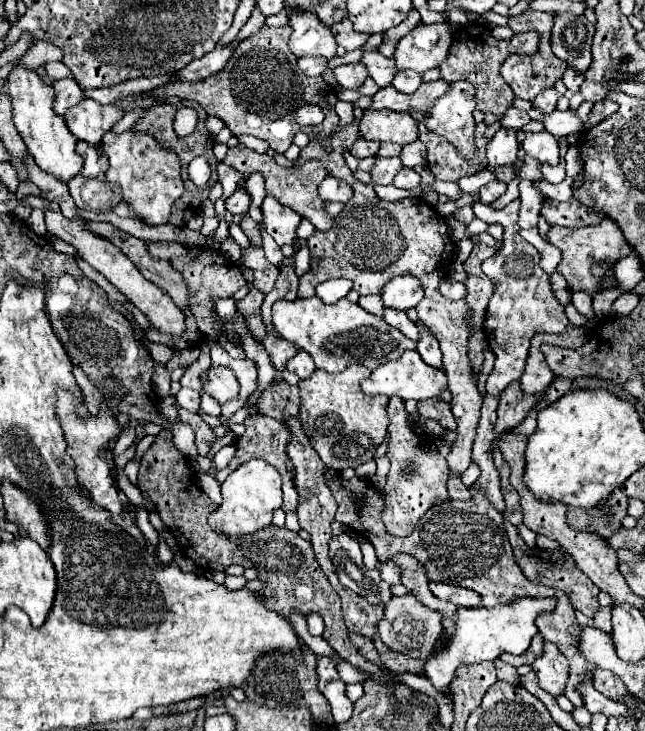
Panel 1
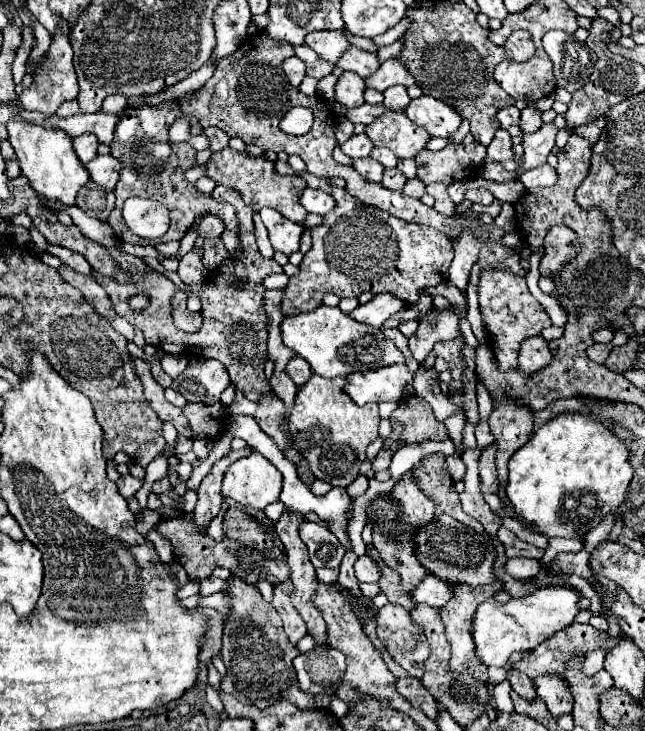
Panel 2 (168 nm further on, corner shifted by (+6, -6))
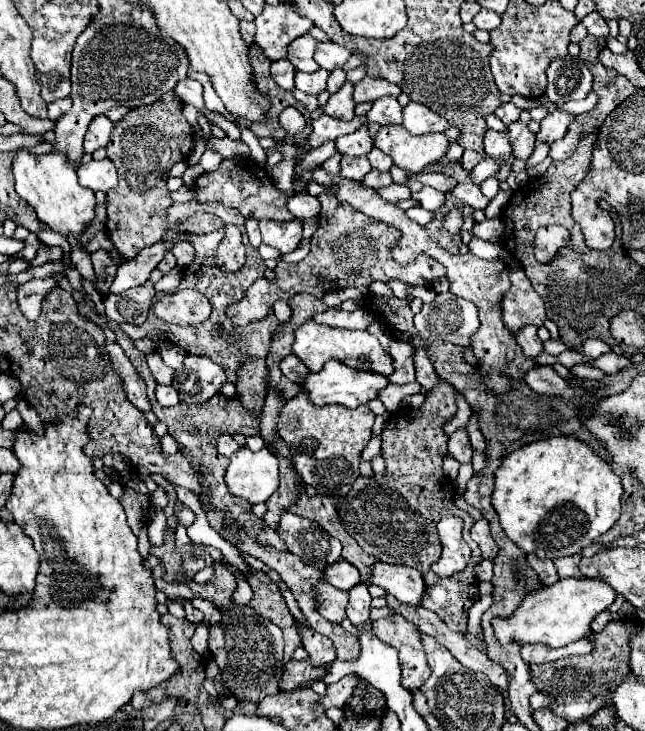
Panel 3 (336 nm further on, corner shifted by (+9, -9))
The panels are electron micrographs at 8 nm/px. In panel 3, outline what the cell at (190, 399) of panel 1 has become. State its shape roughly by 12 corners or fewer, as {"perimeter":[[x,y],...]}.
{"perimeter":[[157,384],[155,398],[161,406],[179,404],[173,386]]}

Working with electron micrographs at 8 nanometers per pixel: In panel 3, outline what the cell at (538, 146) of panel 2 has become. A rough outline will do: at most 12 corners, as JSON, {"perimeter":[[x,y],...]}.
{"perimeter":[[555,108],[539,122],[537,140],[553,144],[565,136],[575,114]]}

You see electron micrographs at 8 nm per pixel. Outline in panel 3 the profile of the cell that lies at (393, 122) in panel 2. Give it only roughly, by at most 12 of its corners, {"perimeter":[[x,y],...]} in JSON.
{"perimeter":[[381,126],[375,146],[407,172],[449,150],[445,134],[411,136]]}

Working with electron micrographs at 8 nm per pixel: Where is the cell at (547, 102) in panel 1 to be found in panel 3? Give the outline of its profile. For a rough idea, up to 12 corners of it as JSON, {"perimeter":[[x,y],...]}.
{"perimeter":[[521,122],[509,126],[513,156],[533,154],[535,134]]}

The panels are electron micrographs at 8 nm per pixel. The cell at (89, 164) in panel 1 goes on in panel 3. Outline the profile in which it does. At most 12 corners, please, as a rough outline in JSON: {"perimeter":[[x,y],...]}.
{"perimeter":[[93,118],[85,134],[85,152],[107,146],[113,122]]}

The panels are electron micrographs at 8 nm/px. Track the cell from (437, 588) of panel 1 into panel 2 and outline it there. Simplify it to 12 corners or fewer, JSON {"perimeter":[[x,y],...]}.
{"perimeter":[[426,575],[412,591],[416,603],[444,607],[452,587]]}

